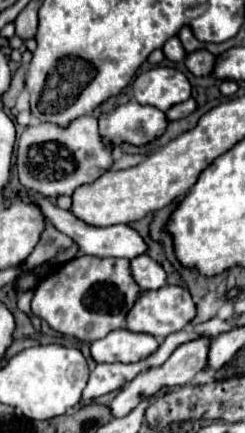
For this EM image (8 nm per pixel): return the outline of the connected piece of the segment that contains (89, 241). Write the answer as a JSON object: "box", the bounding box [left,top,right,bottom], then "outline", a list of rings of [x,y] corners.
{"box":[35,199,147,259],"outline":[[[47,199],[35,201],[41,209],[43,215],[47,217],[47,223],[55,225],[61,233],[69,235],[77,245],[79,245],[79,255],[95,255],[95,257],[125,257],[125,259],[135,259],[139,255],[147,253],[147,243],[143,237],[129,225],[111,225],[111,227],[93,227],[81,219],[77,219],[71,211],[63,211],[55,205],[51,205]]]}

